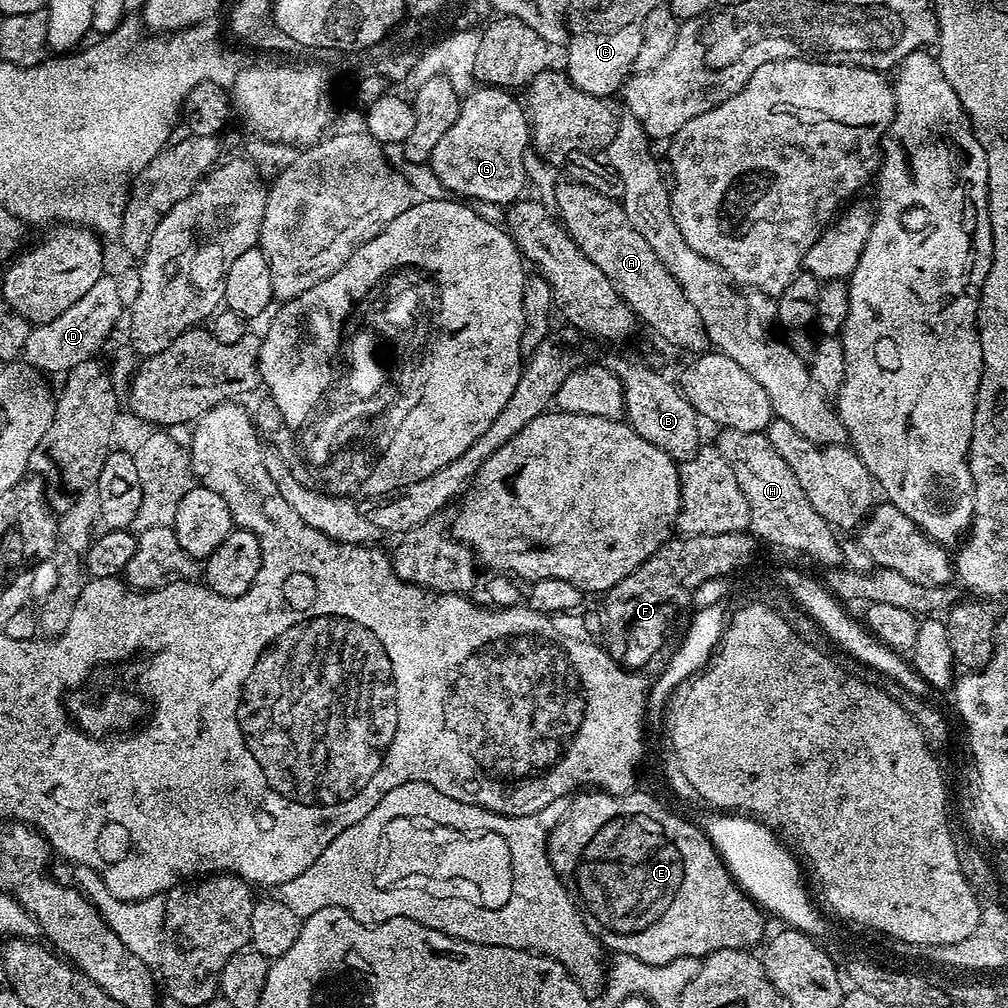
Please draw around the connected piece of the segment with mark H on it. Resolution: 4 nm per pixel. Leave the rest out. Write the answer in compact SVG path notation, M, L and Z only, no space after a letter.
M725 428L719 433L718 451L725 456L738 478L738 486L742 486L742 494L746 494L746 502L750 506L750 522L748 528L757 541L765 540L776 548L789 548L792 552L801 552L820 564L836 566L843 561L840 549L841 541L831 524L810 506L810 498L806 498L806 490L798 486L798 478L794 478L794 470L786 466L785 460L778 455L778 450L770 446L770 438L764 432L739 432L733 428Z

